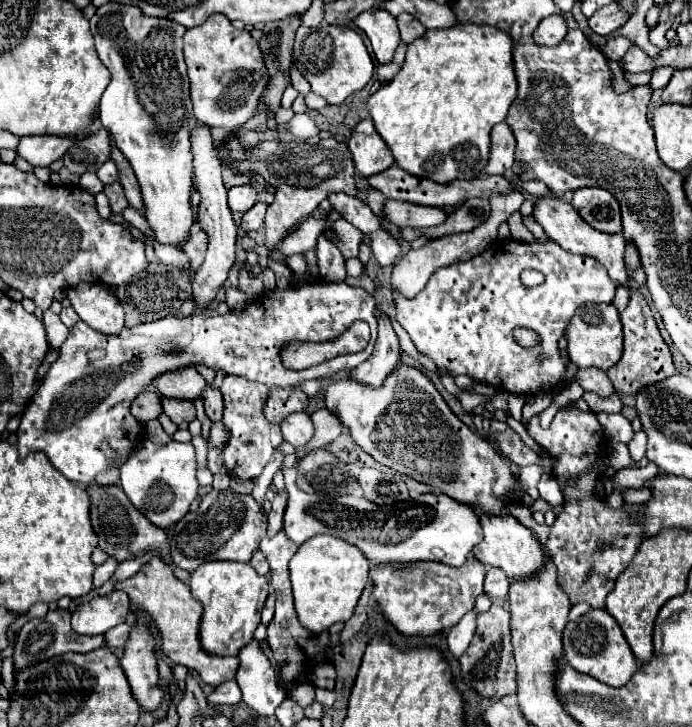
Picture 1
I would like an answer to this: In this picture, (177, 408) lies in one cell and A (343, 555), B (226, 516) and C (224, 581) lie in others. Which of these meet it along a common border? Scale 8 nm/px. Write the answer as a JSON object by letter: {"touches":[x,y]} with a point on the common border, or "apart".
{"A":"apart","B":"apart","C":"apart"}

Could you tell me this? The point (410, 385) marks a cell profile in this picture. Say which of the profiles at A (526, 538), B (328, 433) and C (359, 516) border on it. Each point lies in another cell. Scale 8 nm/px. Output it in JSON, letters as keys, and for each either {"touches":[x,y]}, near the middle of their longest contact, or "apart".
{"A":{"touches":[492,514]},"B":{"touches":[336,415]},"C":{"touches":[460,501]}}

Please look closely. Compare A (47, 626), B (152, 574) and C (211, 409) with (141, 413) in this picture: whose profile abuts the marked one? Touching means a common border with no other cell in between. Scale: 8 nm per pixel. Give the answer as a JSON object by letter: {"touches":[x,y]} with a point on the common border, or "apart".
{"A":"apart","B":"apart","C":"apart"}

